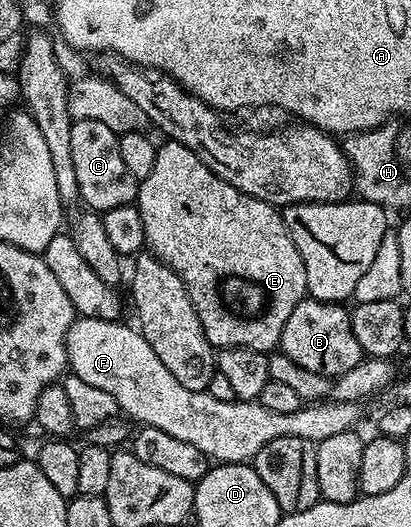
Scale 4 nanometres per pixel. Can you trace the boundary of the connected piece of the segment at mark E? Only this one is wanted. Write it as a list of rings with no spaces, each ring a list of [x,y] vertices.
[[[166,140],[159,143],[157,149],[152,174],[139,183],[136,201],[140,218],[144,218],[146,248],[182,279],[200,318],[200,326],[204,326],[204,334],[216,350],[251,348],[273,353],[282,343],[284,322],[288,322],[292,310],[308,296],[304,262],[284,226],[281,211],[216,178],[188,146]]]

